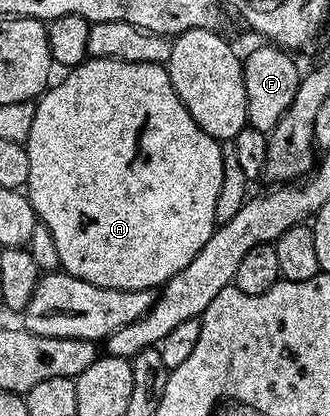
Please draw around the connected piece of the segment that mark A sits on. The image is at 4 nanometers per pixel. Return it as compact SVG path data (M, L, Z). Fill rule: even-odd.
M90 57L69 70L65 76L63 81L55 80L37 98L32 131L24 142L28 151L28 183L25 190L34 212L38 214L39 222L46 225L48 231L52 231L52 239L56 239L56 251L62 257L61 268L76 279L84 279L84 283L109 289L157 290L171 281L181 269L188 267L200 247L204 247L204 243L208 243L214 234L216 195L220 195L220 179L224 179L221 146L199 127L196 119L192 119L172 87L170 70L165 64L121 61L115 57Z

